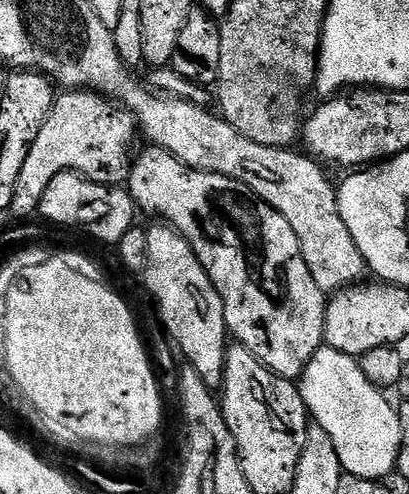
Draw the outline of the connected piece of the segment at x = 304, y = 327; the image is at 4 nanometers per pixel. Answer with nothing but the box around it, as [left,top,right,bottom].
[128,144,328,380]

